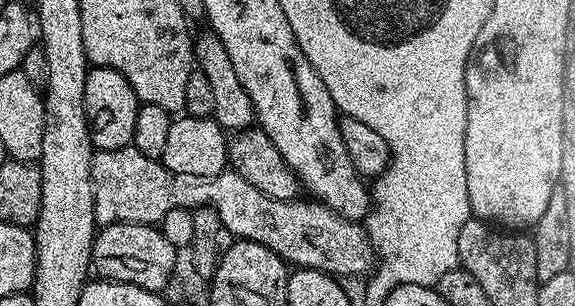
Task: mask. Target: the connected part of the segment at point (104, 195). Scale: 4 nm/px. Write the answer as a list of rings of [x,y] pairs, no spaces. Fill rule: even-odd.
[[[132,146],[111,150],[110,152],[94,151],[91,162],[91,178],[93,179],[93,213],[98,225],[107,224],[152,224],[160,225],[161,220],[171,210],[180,208],[201,208],[211,204],[219,214],[221,227],[230,237],[259,242],[267,246],[286,265],[297,268],[314,268],[325,272],[328,276],[346,278],[345,276],[361,276],[372,273],[375,268],[375,253],[369,236],[358,221],[343,218],[338,212],[332,212],[320,202],[304,204],[301,198],[296,200],[276,200],[263,190],[255,190],[251,182],[239,178],[239,174],[232,170],[221,172],[213,178],[198,178],[196,174],[175,174],[167,170],[160,160],[147,158],[147,154],[139,154],[139,150]]]

